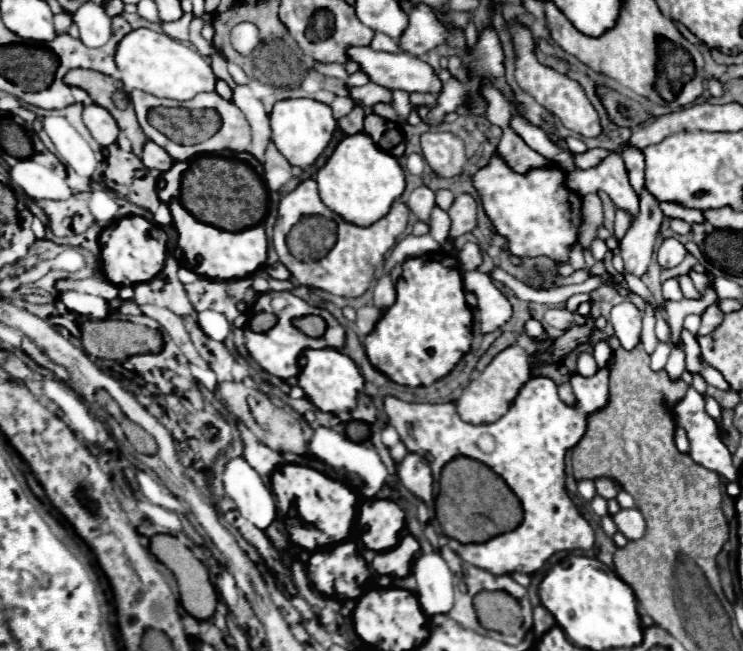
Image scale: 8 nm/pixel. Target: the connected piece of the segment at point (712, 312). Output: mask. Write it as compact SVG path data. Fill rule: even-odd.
M711 304L703 314L701 314L701 328L699 328L699 334L705 336L709 334L711 330L715 330L725 318L725 312L719 308L719 304Z

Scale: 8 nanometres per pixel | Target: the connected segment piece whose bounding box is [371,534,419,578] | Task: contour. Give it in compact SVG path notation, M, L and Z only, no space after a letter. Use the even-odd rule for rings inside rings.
M407 534L401 538L401 542L391 548L391 550L383 550L377 552L371 568L379 574L379 576L397 576L397 578L405 578L411 570L411 562L413 556L419 552L419 542Z

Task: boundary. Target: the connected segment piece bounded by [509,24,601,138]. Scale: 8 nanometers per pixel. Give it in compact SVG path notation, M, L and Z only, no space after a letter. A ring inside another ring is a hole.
M511 24L509 26L509 32L511 32L511 38L513 38L513 44L515 44L515 54L517 54L517 62L515 62L515 78L517 78L517 84L529 92L541 106L545 106L555 118L561 120L561 124L581 136L587 136L587 138L593 138L593 136L599 136L601 134L601 126L599 126L599 118L597 118L597 112L593 110L593 106L589 104L583 88L575 82L575 80L569 80L567 76L551 70L551 68L545 68L537 62L535 54L533 54L533 48L535 48L535 40L531 36L531 32L521 26L521 24Z

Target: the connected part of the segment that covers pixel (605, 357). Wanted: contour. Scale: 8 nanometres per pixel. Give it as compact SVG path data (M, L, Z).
M601 340L593 345L593 356L597 363L598 369L604 367L612 354L612 350L605 340Z

